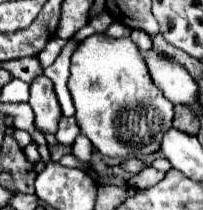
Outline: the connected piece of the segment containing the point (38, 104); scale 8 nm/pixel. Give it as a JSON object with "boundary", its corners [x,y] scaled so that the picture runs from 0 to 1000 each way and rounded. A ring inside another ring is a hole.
{"boundary":[[[197,357],[148,395],[148,510],[167,519],[167,595],[197,633],[276,643],[296,548],[296,490],[276,481],[276,443],[256,386]]]}

